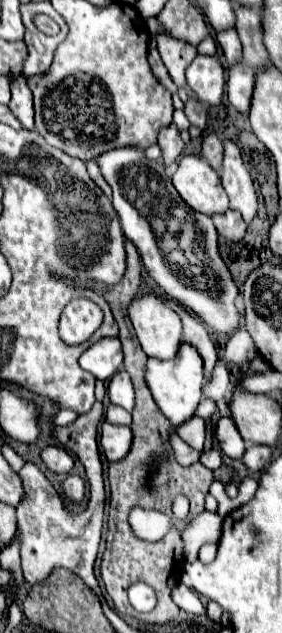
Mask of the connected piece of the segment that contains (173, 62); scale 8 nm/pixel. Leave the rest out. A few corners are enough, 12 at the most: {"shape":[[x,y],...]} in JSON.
{"shape":[[147,20],[157,50],[177,86],[185,82],[185,68],[197,54],[195,46],[167,34],[157,20]]}

